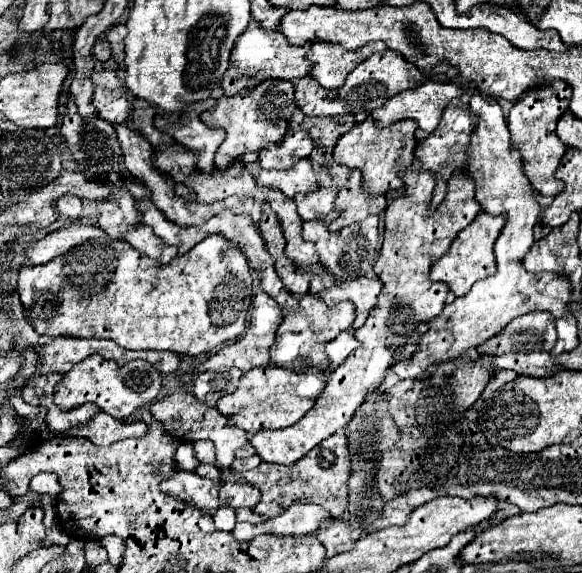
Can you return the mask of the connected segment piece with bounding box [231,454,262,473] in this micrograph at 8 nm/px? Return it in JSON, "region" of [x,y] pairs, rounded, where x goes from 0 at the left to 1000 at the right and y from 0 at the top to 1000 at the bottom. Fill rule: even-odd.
{"region":[[[438,792],[421,801],[404,801],[397,812],[397,818],[412,825],[412,822],[426,822],[443,815],[448,806],[448,799]]]}

